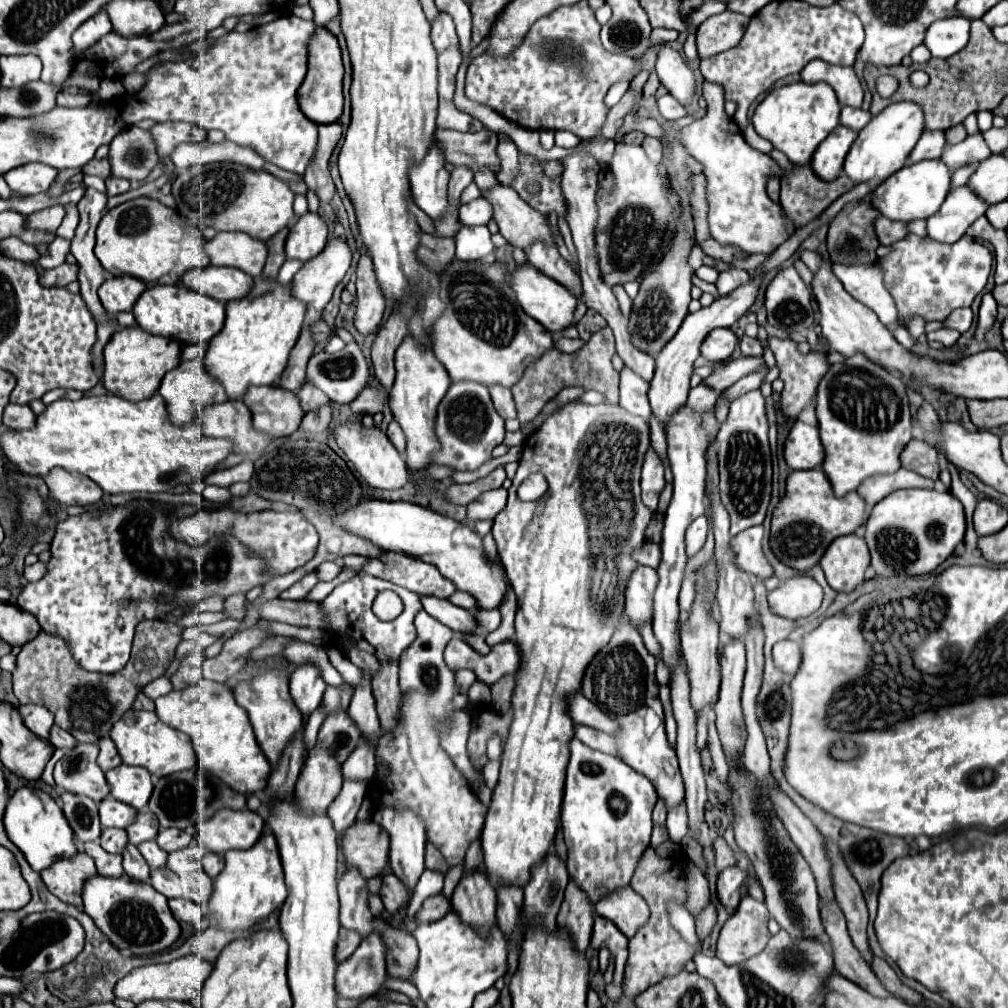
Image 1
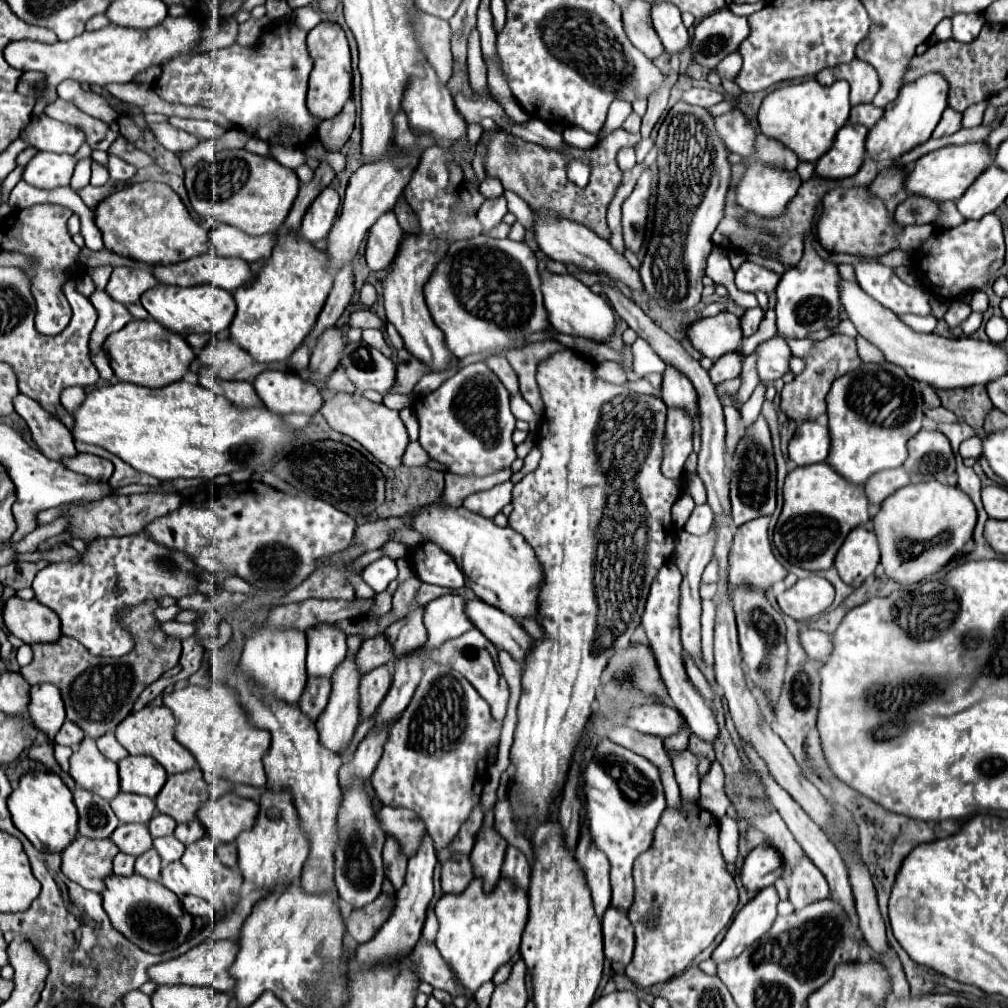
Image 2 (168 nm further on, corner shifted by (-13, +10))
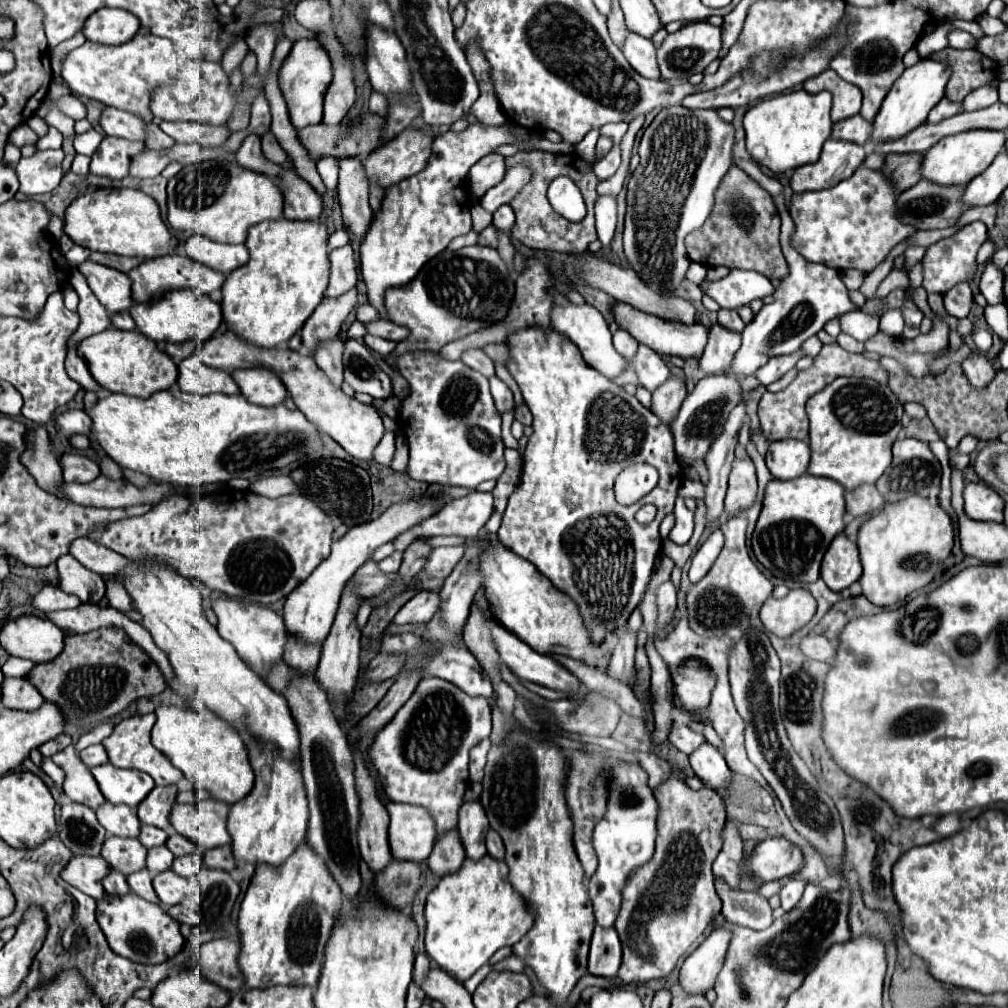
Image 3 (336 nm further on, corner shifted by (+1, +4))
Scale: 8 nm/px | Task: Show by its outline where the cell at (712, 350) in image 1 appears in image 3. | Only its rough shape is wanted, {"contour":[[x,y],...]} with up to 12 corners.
{"contour":[[612,303],[618,327],[660,355],[700,357],[708,329]]}

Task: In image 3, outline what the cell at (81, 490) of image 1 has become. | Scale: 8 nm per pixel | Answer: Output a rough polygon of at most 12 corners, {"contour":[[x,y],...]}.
{"contour":[[62,455],[66,483],[88,483],[100,475],[96,461]]}

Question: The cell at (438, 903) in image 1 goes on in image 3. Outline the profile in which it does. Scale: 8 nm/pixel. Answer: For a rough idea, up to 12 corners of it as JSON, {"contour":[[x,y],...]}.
{"contour":[[456,829],[436,839],[428,867],[436,877],[458,871],[466,853]]}

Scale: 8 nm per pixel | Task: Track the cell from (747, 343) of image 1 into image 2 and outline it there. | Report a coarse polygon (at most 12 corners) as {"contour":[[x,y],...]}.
{"contour":[[748,309],[742,317],[742,333],[750,337],[758,331],[764,311]]}

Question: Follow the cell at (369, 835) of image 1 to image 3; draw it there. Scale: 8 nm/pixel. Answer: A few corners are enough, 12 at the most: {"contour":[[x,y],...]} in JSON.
{"contour":[[388,803],[392,857],[428,859],[436,841],[424,807]]}

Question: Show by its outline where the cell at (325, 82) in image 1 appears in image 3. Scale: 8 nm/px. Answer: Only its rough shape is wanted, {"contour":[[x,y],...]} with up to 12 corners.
{"contour":[[300,39],[278,73],[296,129],[322,121],[332,63]]}

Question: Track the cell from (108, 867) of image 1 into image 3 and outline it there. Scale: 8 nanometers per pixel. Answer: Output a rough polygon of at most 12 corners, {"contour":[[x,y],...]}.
{"contour":[[114,871],[102,881],[108,895],[126,895],[126,877]]}

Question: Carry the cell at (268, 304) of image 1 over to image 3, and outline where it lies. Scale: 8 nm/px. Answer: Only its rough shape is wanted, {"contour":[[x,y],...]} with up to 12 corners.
{"contour":[[320,219],[262,221],[222,285],[224,321],[280,347],[324,297]]}

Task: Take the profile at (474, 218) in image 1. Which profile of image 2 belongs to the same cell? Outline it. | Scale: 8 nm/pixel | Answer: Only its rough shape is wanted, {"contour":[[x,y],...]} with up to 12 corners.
{"contour":[[486,177],[480,183],[484,199],[500,197],[504,187],[498,179]]}

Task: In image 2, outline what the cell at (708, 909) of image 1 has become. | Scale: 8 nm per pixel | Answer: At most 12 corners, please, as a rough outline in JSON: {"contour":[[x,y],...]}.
{"contour":[[664,811],[634,863],[638,987],[680,975],[738,905],[718,821]]}

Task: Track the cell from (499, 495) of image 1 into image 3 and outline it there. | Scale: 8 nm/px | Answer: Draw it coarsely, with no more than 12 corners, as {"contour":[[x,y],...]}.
{"contour":[[470,491],[396,537],[404,551],[418,537],[474,539],[494,511],[492,493]]}

